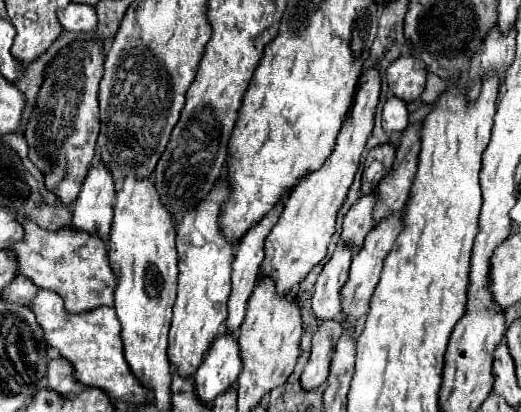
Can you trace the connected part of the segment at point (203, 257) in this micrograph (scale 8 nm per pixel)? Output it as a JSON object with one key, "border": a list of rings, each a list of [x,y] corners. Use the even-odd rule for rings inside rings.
{"border":[[[221,178],[217,182],[217,188],[205,198],[201,200],[201,204],[197,208],[193,208],[193,212],[187,212],[177,228],[177,268],[179,268],[179,276],[177,276],[177,298],[173,304],[173,320],[171,320],[171,328],[169,328],[169,348],[167,348],[167,358],[169,364],[175,368],[175,372],[183,378],[193,376],[193,372],[197,372],[197,368],[201,366],[205,352],[209,350],[209,344],[215,340],[215,336],[221,332],[221,326],[225,322],[227,316],[227,304],[225,300],[229,298],[229,270],[235,258],[235,244],[229,244],[229,240],[223,240],[223,234],[219,230],[219,206],[225,198],[225,194],[229,194],[227,190],[227,182],[225,178]]]}

